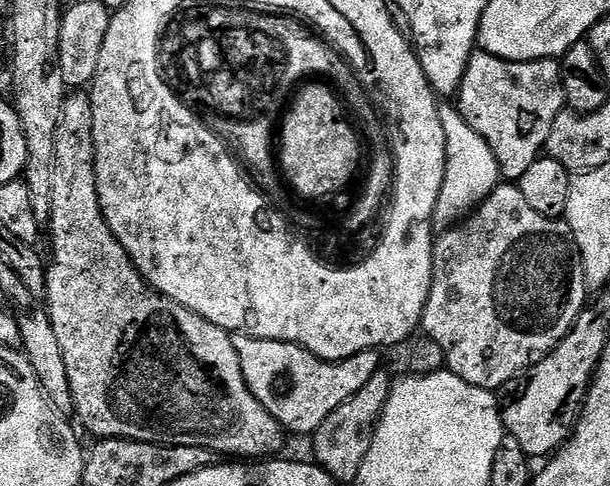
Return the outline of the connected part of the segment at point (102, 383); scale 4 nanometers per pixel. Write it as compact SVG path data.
M73 92L68 95L63 104L63 112L59 116L59 128L55 132L55 170L53 172L53 179L51 180L51 212L49 213L49 220L47 223L47 234L53 237L53 255L48 255L47 269L45 275L47 276L47 288L45 289L45 297L43 299L44 305L49 311L49 319L51 320L51 328L55 328L55 337L59 340L59 349L63 351L63 364L67 364L67 380L71 380L71 396L73 397L72 413L77 414L76 421L86 426L91 433L94 434L94 439L100 440L102 438L130 438L136 442L160 442L167 446L198 446L199 448L207 448L212 450L217 456L232 456L237 460L265 460L270 456L277 456L281 449L285 446L285 438L287 439L286 431L275 420L275 416L271 416L271 412L267 412L267 408L263 408L263 404L259 404L259 400L255 400L255 396L251 392L251 388L247 388L245 377L243 376L243 368L239 364L239 352L235 352L235 344L233 343L233 335L229 331L219 328L215 324L211 324L207 320L203 320L203 316L199 316L195 312L191 312L187 308L183 308L183 304L175 304L175 300L171 300L167 296L163 296L157 290L154 290L142 274L135 268L135 264L129 258L129 253L123 248L123 244L119 244L117 237L111 232L111 228L107 224L107 220L101 211L99 204L99 196L97 195L97 173L95 172L95 116L93 115L93 100L88 93Z

